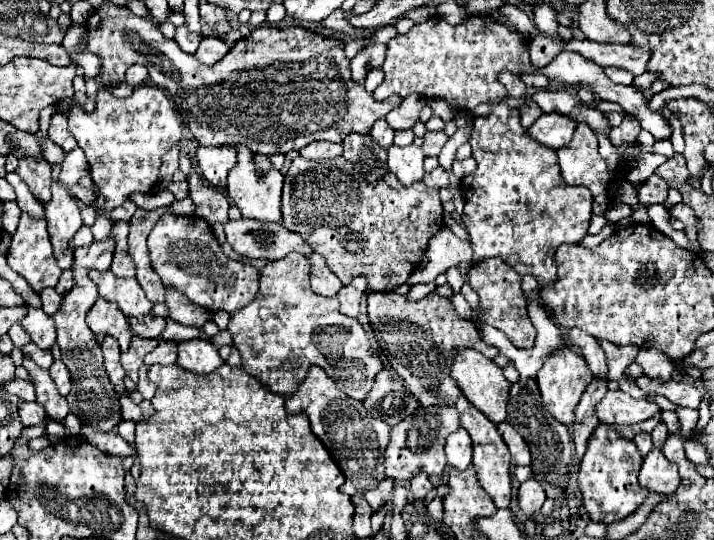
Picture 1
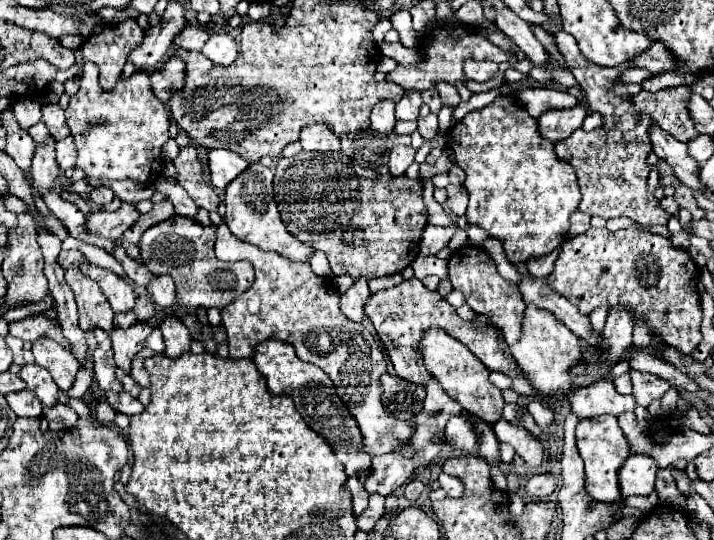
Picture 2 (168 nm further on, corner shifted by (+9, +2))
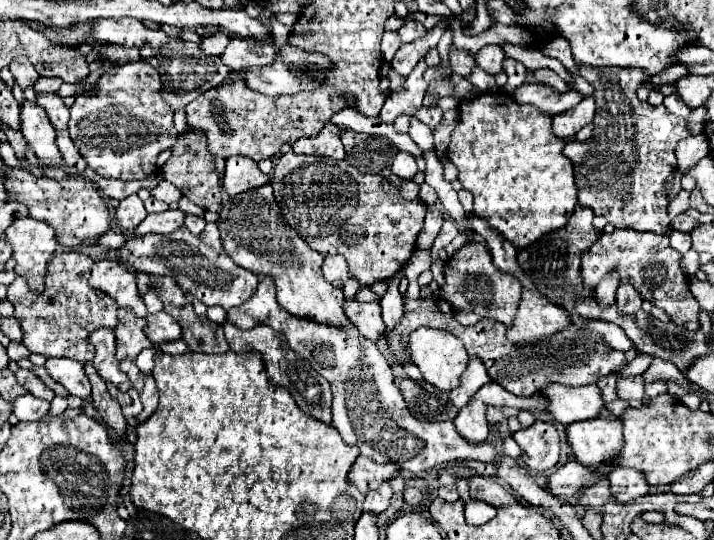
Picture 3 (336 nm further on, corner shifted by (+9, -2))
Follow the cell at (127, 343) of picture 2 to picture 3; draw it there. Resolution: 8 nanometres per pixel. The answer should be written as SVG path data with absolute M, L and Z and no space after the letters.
M120 319L114 333L116 333L116 357L122 359L136 359L142 349L152 347L152 341L144 335L146 319Z

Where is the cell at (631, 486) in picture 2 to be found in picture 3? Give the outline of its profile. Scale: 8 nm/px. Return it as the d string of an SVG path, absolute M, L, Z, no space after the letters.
M614 467L606 477L610 483L610 495L618 503L630 503L642 495L648 495L648 491L650 491L644 475L634 469Z

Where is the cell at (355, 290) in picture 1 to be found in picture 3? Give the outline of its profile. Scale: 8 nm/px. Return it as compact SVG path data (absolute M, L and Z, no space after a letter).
M348 301L346 303L346 315L354 325L358 325L358 331L362 337L366 337L370 341L378 341L384 337L386 325L382 321L378 303Z

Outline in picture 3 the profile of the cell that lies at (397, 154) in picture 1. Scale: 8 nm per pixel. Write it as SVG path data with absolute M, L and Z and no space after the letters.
M400 151L392 163L392 173L402 177L402 179L412 179L416 173L418 173L418 167L416 167L416 159L410 155L410 153L404 153Z

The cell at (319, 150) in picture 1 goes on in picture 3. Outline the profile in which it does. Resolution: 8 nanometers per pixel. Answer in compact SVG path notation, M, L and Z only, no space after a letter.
M328 123L316 137L298 139L292 145L292 151L302 153L302 155L326 155L326 157L332 157L332 159L344 159L340 129L332 123Z

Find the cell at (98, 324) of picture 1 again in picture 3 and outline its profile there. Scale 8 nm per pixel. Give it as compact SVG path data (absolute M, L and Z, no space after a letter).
M60 253L52 259L52 263L58 263L58 273L48 275L46 289L42 293L30 291L26 279L22 277L16 277L16 281L8 287L8 301L14 305L14 317L24 331L22 341L32 353L40 353L44 357L68 357L80 363L92 361L94 347L88 343L88 335L100 327L114 329L118 323L118 305L102 291L94 291L88 285L90 259L86 255L78 257L76 253Z

